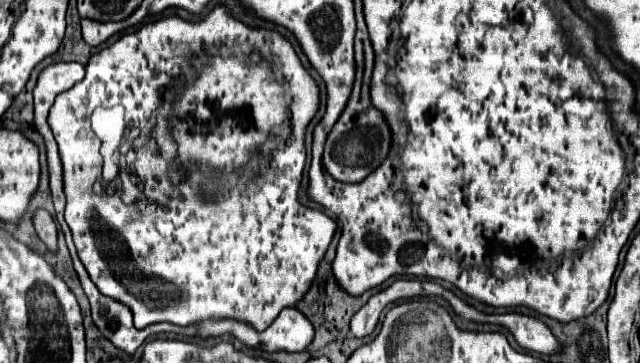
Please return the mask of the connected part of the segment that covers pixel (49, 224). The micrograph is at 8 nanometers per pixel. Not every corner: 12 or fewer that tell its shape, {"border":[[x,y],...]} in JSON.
{"border":[[36,210],[36,234],[48,246],[56,250],[58,234],[54,218],[46,210]]}

